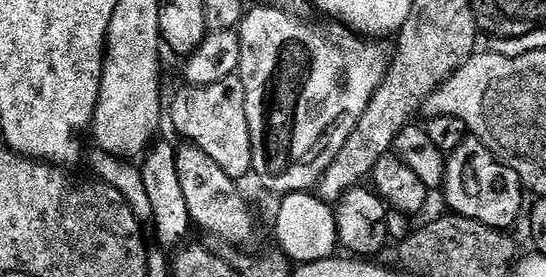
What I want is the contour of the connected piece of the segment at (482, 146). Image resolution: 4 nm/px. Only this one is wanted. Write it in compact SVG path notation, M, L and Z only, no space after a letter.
M469 137L446 163L442 194L448 202L447 210L463 219L485 223L487 227L509 229L516 223L524 207L526 188L518 172L491 150L488 144Z

